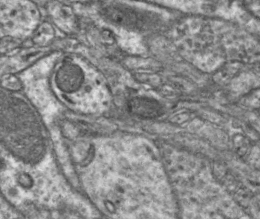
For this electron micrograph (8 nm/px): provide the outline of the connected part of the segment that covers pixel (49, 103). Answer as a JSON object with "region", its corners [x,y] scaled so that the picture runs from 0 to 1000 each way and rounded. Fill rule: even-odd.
{"region":[[[238,233],[196,237],[192,247],[142,274],[115,306],[69,333],[62,347],[85,379],[85,425],[115,457],[127,484],[142,498],[173,580],[181,584],[200,648],[208,708],[238,790],[285,863],[292,863],[296,872],[312,872],[308,826],[265,699],[265,648],[254,644],[231,584],[231,553],[242,543],[242,530],[262,498],[215,443],[192,393],[192,352],[208,315],[208,301],[227,279],[242,274],[254,256],[262,256],[262,247]]]}

